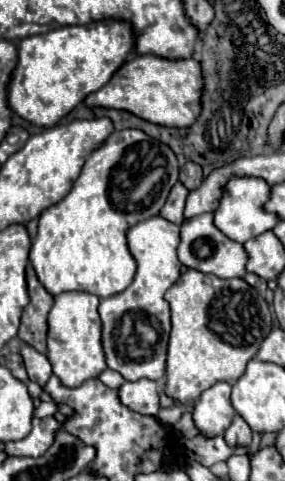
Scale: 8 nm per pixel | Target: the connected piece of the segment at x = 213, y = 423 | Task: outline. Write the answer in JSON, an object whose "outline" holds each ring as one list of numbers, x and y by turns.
{"outline":[[215,383,205,389,193,407,193,423,205,437,223,435,235,417,231,405,231,385]]}

